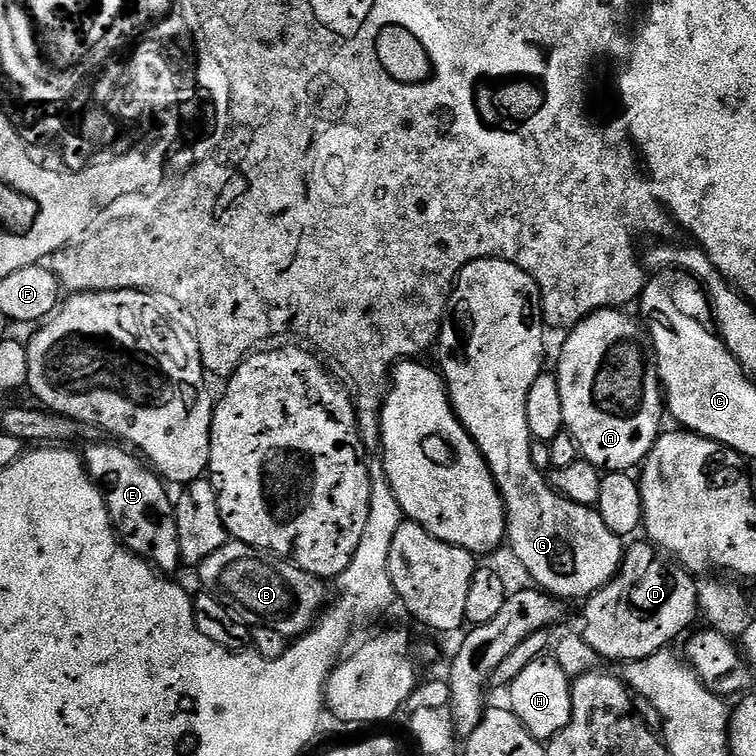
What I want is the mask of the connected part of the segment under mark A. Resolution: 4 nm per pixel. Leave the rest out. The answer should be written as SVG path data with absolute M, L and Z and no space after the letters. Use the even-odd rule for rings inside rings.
M603 308L601 312L594 312L591 316L587 316L585 320L580 321L575 328L565 335L568 337L565 338L564 349L560 352L560 369L555 369L554 372L558 386L560 387L560 393L562 394L562 418L564 419L565 429L576 440L576 445L580 448L581 457L590 461L595 468L599 468L601 473L632 472L639 469L644 461L647 460L654 442L661 434L662 425L660 423L666 420L664 389L660 382L660 371L656 369L656 358L650 347L650 337L645 325L635 315L632 317L627 316L628 314L624 310Z

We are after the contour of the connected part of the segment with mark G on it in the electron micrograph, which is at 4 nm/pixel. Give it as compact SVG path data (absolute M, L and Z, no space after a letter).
M475 260L470 262L456 277L456 283L452 290L452 295L448 297L448 310L444 313L444 321L440 323L440 334L438 337L438 349L440 348L439 371L442 373L444 382L448 386L448 399L452 402L452 409L456 412L456 417L462 422L462 426L474 438L478 450L486 458L486 462L492 471L494 482L500 491L500 497L504 499L504 516L508 520L508 530L506 533L507 547L512 547L512 552L516 555L516 560L528 571L528 576L535 587L545 591L549 596L555 596L561 601L576 600L593 596L599 588L605 588L616 576L616 571L620 568L620 563L624 561L626 551L621 537L609 530L606 522L602 522L600 513L595 507L587 508L578 502L570 502L566 497L560 495L548 482L547 475L536 469L531 462L531 446L534 443L530 434L530 422L526 422L526 398L530 398L530 386L542 374L540 368L544 364L544 332L546 325L542 319L542 309L540 307L540 291L536 289L536 283L518 266L514 266L505 260Z

